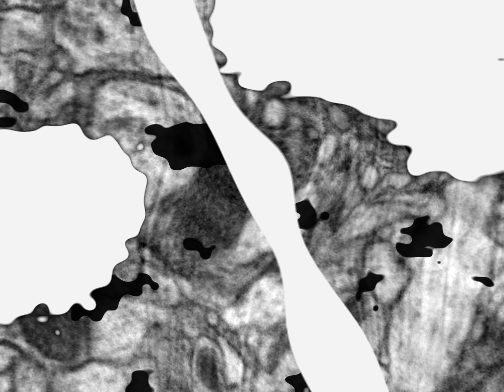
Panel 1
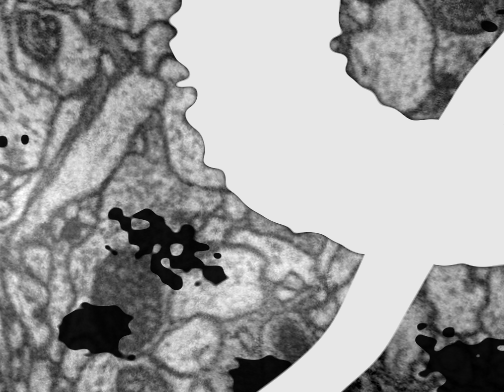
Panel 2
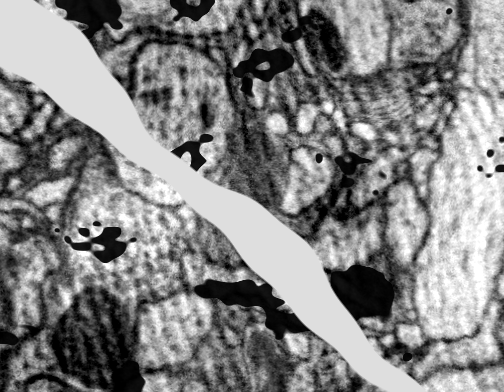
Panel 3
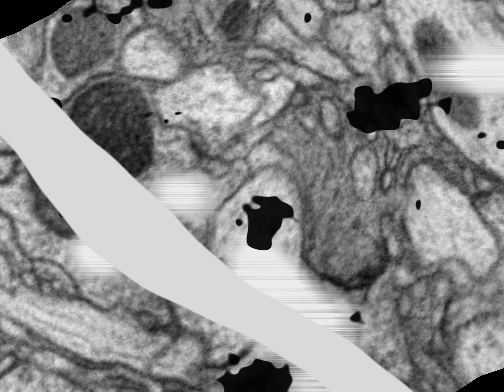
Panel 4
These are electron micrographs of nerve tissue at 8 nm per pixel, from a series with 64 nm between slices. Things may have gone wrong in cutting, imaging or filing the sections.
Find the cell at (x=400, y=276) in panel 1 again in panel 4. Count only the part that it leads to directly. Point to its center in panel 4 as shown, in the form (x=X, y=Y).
(x=360, y=39)

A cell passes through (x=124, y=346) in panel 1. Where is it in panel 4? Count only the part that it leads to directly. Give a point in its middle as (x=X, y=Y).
(x=210, y=101)

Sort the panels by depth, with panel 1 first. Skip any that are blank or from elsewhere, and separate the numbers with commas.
1, 3, 2, 4

